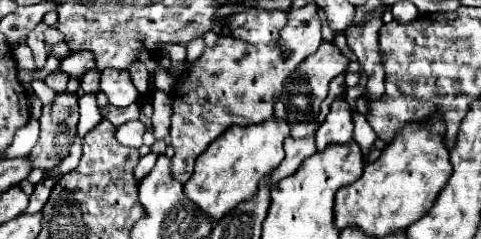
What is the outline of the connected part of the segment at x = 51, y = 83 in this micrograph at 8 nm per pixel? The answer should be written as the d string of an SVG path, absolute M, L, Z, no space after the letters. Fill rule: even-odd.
M53 72L53 74L49 74L47 78L45 78L45 84L49 86L49 88L53 88L55 92L65 92L65 84L67 84L67 76L63 74L63 72Z

